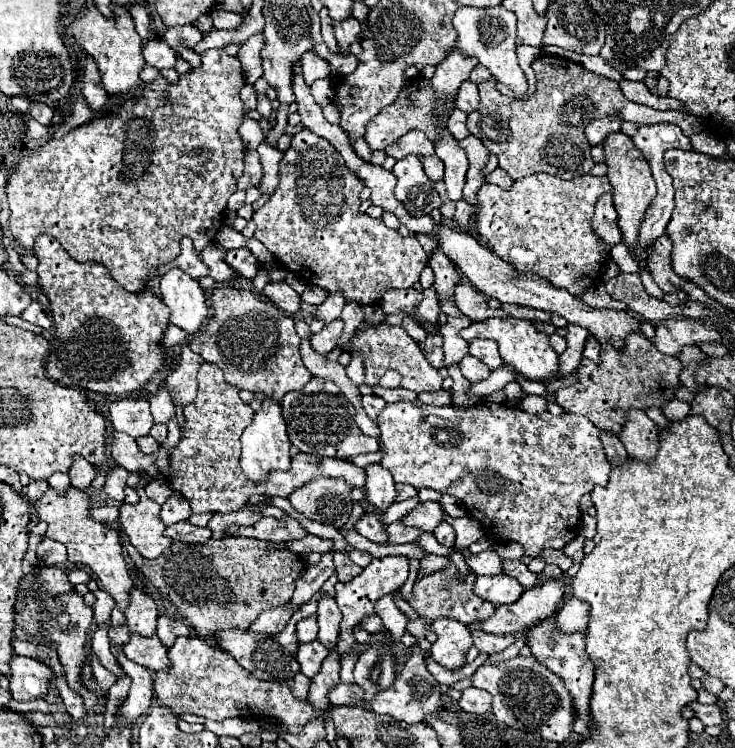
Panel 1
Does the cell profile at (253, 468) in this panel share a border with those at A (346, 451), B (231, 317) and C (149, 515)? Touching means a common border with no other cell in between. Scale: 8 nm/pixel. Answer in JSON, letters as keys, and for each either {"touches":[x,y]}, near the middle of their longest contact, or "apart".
{"A":{"touches":[285,422]},"B":{"touches":[273,397]},"C":"apart"}

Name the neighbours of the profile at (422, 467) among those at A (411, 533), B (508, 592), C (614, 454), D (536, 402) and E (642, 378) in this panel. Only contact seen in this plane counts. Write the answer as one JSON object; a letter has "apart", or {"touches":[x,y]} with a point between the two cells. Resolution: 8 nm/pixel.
{"A":"apart","B":"apart","C":{"touches":[602,447]},"D":{"touches":[530,412]},"E":{"touches":[584,416]}}

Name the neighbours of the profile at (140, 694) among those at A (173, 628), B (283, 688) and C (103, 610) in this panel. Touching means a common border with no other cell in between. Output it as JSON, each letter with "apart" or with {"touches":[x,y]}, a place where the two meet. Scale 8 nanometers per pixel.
{"A":"apart","B":{"touches":[152,686]},"C":"apart"}

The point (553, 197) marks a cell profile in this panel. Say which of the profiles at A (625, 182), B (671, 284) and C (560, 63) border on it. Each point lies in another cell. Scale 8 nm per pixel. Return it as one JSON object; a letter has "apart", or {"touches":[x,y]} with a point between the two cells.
{"A":{"touches":[609,183]},"B":"apart","C":{"touches":[552,175]}}

